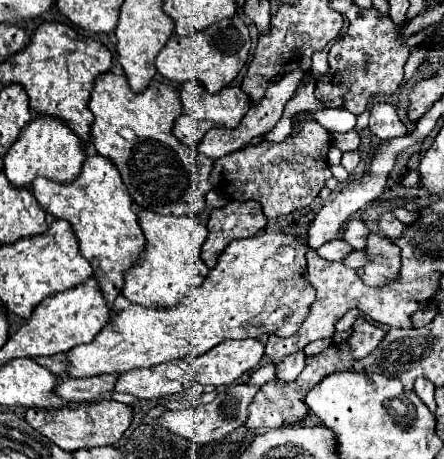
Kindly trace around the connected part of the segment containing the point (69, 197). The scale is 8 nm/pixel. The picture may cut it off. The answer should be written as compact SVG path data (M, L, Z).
M102 155L88 157L82 165L80 177L70 185L60 185L44 177L34 179L32 193L42 209L56 219L66 219L78 239L80 253L90 261L94 277L106 299L106 305L116 311L114 301L122 293L126 271L142 259L144 233L138 225L134 203L122 183L118 169Z

